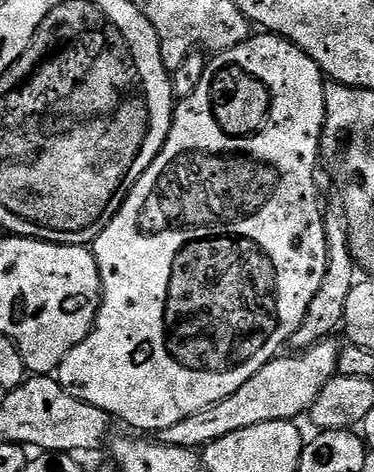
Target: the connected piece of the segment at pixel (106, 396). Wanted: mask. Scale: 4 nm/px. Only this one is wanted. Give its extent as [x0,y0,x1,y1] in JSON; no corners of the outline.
[57,33,327,433]

